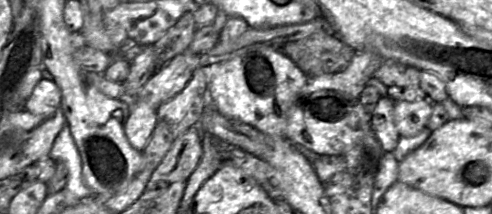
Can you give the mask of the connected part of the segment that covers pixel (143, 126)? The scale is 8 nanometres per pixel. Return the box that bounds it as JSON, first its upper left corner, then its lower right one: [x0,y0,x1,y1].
[125,101,157,151]

